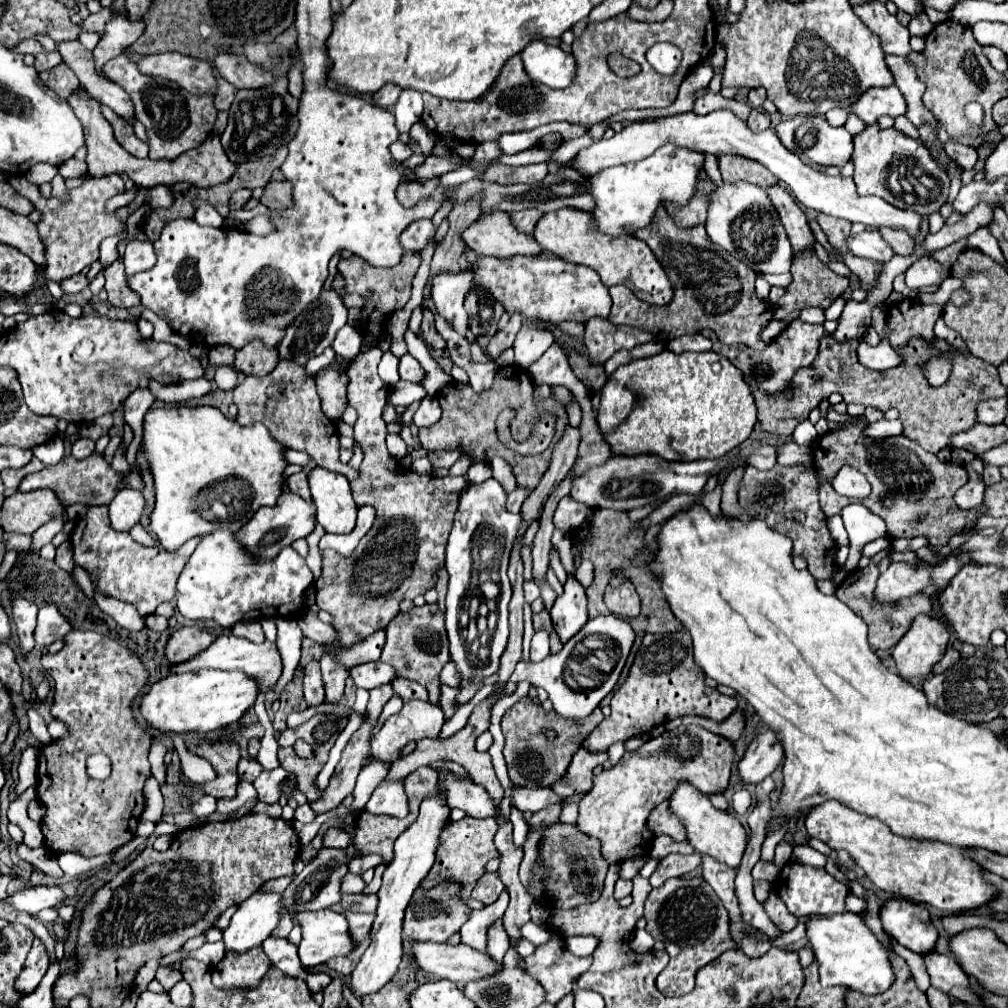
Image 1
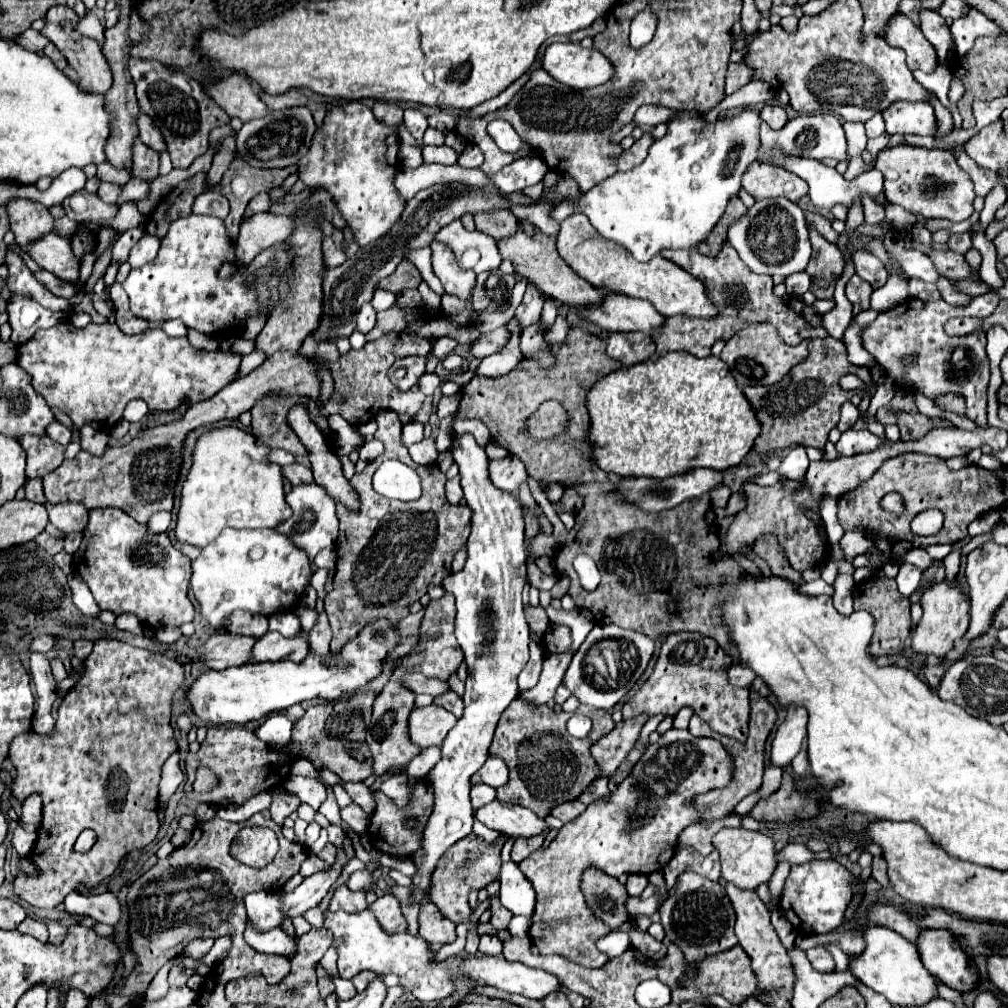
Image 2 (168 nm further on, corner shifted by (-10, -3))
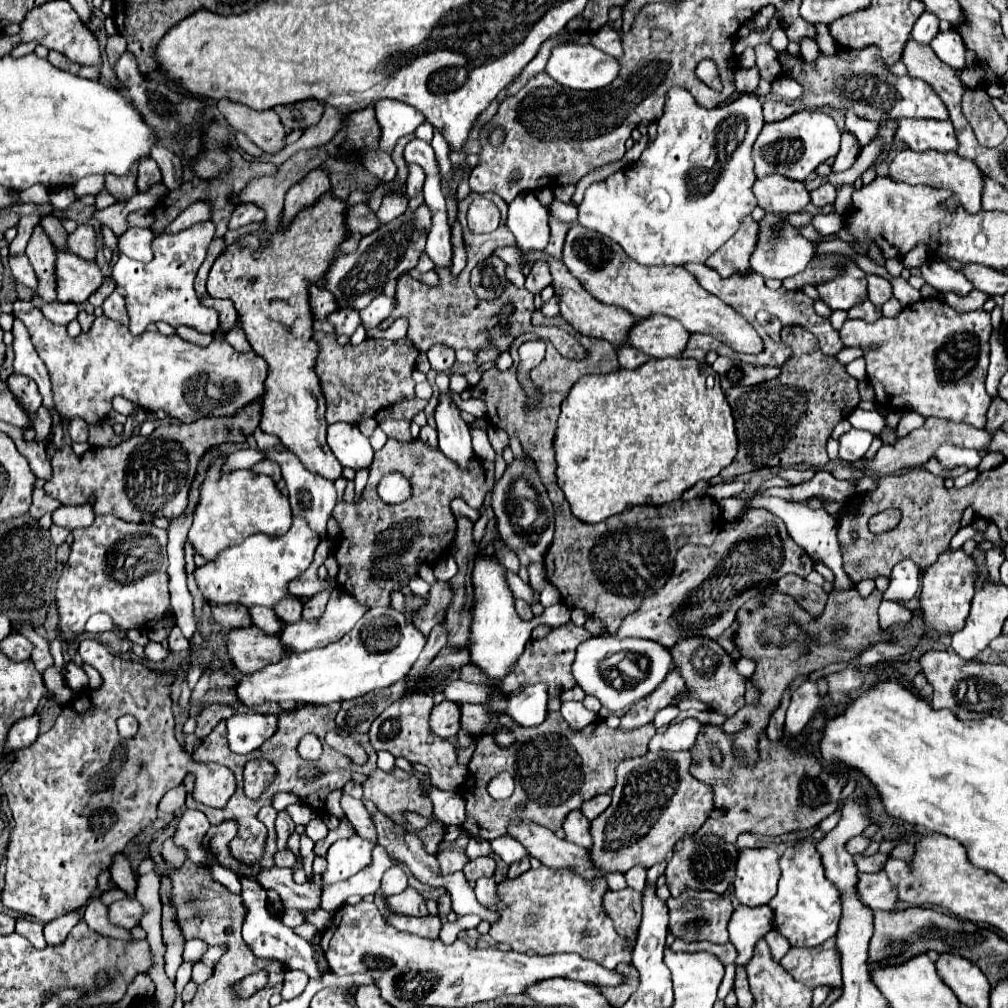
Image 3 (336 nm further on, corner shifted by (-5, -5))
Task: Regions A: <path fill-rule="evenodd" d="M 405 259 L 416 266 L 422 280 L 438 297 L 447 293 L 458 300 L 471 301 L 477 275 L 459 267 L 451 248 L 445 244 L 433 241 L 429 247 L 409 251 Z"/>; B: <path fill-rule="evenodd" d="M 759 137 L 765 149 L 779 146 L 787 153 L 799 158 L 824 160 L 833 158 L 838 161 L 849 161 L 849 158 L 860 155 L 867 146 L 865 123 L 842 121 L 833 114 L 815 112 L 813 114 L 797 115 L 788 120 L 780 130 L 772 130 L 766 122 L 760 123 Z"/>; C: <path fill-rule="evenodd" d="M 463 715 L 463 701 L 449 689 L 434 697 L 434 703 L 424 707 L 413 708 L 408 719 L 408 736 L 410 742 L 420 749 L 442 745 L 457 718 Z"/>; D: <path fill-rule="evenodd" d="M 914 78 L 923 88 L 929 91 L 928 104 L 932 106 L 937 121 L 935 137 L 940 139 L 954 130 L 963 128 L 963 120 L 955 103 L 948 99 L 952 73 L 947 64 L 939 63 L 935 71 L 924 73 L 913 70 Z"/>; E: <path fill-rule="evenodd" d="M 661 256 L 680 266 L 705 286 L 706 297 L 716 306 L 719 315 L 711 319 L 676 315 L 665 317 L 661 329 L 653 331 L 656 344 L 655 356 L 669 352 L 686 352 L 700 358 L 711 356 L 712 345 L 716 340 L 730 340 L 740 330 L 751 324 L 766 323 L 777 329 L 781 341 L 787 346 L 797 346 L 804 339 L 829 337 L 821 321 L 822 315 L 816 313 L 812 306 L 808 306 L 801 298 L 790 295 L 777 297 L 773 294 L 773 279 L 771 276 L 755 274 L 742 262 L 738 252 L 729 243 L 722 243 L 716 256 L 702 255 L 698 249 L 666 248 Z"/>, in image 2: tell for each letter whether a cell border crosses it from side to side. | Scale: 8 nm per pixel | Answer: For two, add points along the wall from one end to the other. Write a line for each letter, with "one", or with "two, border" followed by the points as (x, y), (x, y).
A: two, border (429, 247), (432, 269), (445, 292)
B: two, border (842, 121), (842, 128), (846, 139), (846, 151), (849, 157)
C: two, border (433, 703), (449, 711), (456, 719)
D: two, border (930, 92), (948, 109), (952, 116), (953, 128)
E: one

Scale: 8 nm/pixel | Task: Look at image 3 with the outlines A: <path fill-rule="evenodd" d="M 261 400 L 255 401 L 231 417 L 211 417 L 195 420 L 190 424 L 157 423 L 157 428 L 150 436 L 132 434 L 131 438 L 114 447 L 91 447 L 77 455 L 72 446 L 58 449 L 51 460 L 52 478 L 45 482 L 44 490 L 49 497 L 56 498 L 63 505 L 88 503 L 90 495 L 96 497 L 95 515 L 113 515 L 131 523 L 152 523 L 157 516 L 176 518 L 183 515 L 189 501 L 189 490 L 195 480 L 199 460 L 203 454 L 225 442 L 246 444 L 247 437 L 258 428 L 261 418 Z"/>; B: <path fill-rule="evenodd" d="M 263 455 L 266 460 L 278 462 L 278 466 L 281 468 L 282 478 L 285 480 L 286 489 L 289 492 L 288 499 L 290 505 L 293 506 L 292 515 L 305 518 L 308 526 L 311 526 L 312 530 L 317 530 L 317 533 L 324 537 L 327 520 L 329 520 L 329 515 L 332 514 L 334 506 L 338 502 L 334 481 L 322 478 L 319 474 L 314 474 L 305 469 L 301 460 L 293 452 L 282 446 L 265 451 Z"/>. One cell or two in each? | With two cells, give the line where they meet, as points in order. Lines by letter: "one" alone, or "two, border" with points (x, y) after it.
A: one
B: one

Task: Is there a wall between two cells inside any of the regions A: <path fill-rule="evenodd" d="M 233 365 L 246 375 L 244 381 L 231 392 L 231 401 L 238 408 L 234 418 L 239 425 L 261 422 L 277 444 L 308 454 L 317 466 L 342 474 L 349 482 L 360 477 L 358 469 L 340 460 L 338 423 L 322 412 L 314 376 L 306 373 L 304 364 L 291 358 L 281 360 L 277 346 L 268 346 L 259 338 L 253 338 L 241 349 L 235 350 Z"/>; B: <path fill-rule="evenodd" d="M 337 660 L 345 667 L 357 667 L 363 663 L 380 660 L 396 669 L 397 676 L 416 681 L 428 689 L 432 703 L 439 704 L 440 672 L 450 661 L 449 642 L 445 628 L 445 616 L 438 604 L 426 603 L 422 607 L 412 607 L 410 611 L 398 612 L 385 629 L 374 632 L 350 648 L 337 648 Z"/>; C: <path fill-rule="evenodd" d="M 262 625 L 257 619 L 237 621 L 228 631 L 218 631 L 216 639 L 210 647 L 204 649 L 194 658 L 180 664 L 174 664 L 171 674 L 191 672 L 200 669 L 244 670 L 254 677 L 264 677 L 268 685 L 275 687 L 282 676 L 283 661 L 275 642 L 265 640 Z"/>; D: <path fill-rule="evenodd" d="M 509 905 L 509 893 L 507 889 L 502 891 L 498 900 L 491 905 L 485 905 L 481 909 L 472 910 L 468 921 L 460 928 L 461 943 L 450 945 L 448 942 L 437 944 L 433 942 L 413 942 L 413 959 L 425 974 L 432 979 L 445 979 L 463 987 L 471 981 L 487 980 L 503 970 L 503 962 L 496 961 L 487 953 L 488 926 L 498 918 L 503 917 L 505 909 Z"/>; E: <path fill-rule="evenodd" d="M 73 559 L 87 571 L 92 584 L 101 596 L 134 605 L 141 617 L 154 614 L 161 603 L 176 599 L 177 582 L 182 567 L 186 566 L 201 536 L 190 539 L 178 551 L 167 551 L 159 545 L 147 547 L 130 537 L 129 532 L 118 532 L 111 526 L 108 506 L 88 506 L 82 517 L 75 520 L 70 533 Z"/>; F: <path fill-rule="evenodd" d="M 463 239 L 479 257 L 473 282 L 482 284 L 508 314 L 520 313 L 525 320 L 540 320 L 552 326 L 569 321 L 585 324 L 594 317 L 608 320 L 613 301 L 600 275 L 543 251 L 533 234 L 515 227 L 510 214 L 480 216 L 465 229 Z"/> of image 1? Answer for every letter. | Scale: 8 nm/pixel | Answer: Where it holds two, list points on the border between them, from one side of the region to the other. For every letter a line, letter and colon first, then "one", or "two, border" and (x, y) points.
A: two, border (281, 360), (267, 373), (246, 376)
B: two, border (385, 629), (385, 643), (379, 656), (380, 659)
C: two, border (227, 631), (244, 636), (253, 642), (265, 640)
D: two, border (461, 942), (474, 948), (486, 952)
E: one
F: two, border (543, 251), (540, 255), (516, 255), (509, 259), (485, 255), (478, 256)

